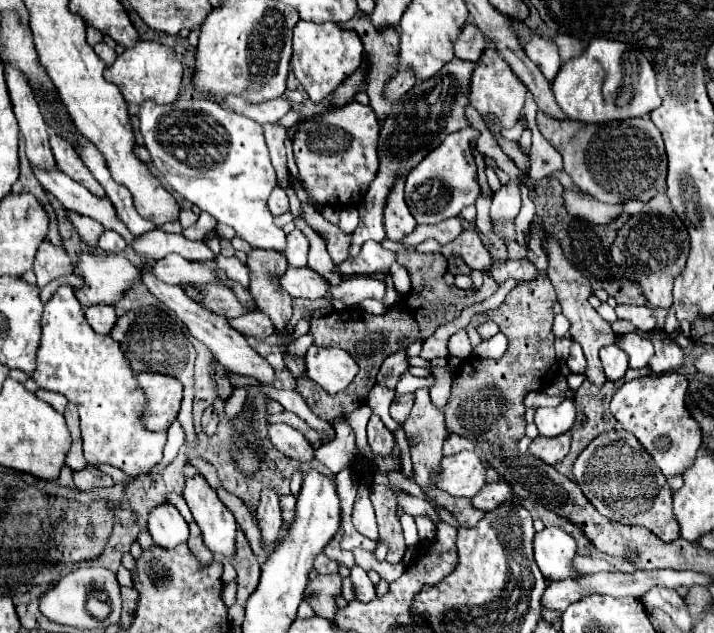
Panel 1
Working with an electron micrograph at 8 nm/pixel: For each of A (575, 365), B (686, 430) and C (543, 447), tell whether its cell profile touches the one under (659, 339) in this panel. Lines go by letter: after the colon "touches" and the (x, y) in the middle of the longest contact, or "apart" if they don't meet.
A: apart
B: touches (669, 371)
C: apart

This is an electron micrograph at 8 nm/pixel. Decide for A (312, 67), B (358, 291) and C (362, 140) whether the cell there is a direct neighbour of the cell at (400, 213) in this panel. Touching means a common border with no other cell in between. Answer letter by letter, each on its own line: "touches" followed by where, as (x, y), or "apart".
A: apart
B: apart
C: apart

